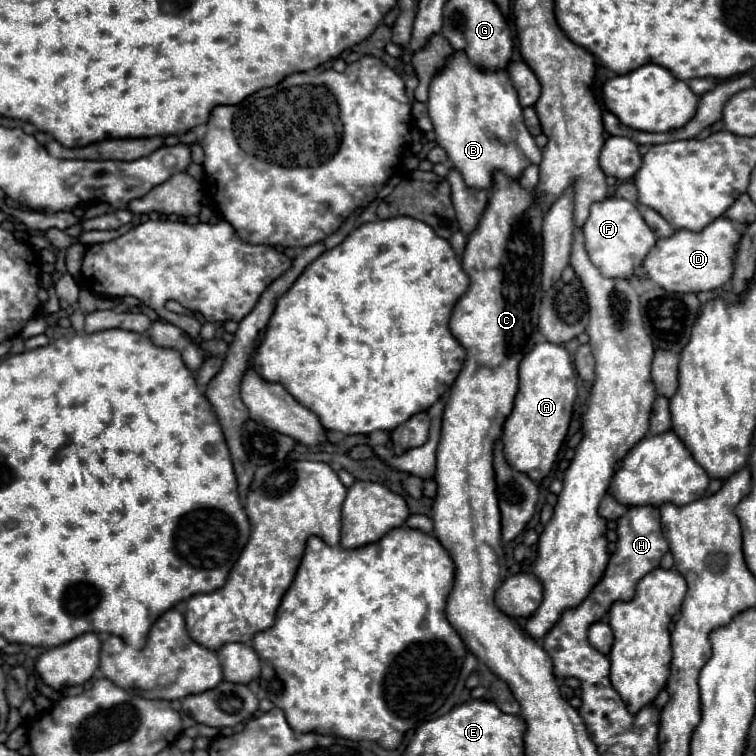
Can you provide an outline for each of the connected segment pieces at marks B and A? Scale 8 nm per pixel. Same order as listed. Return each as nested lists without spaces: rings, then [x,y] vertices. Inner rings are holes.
[[[454,51],[432,77],[426,105],[434,125],[436,143],[448,153],[466,185],[474,189],[490,189],[494,171],[502,171],[508,177],[518,179],[528,165],[540,163],[540,149],[524,125],[522,107],[514,87],[510,85],[506,69],[478,69],[470,63],[464,51]],[[494,137],[514,137],[514,141],[502,143]]]
[[[542,341],[526,353],[520,363],[518,377],[520,385],[514,399],[514,409],[506,419],[502,433],[504,455],[514,469],[524,471],[538,483],[552,471],[566,441],[576,399],[576,373],[564,345]]]

